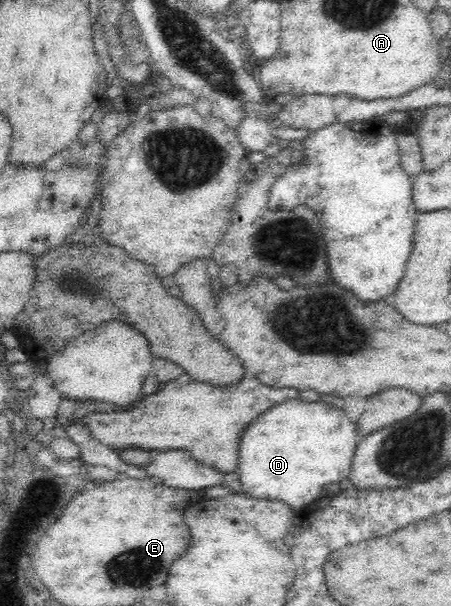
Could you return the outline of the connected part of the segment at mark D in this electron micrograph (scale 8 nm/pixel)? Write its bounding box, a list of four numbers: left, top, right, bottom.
[237,399,358,512]

